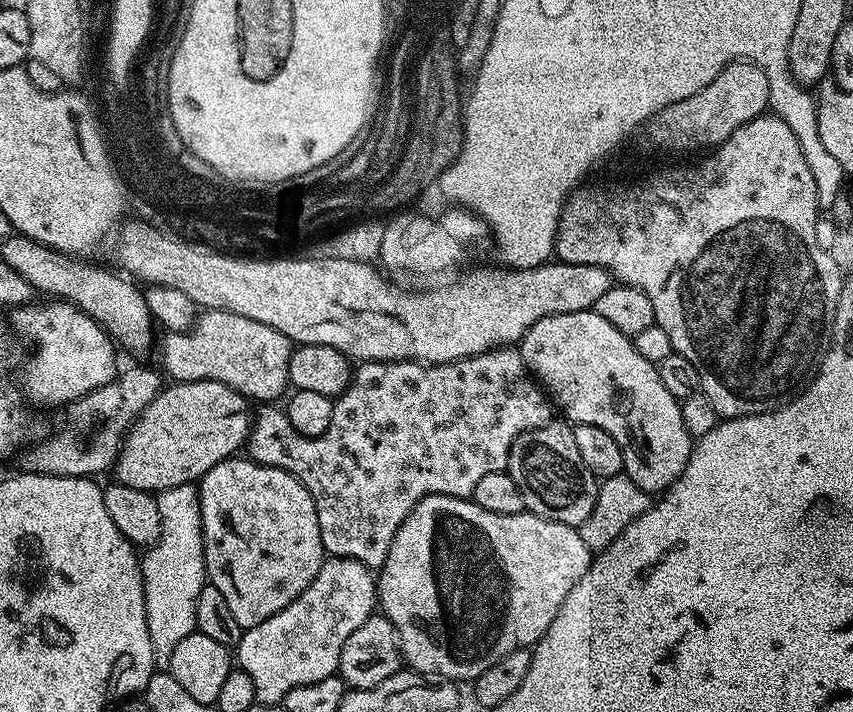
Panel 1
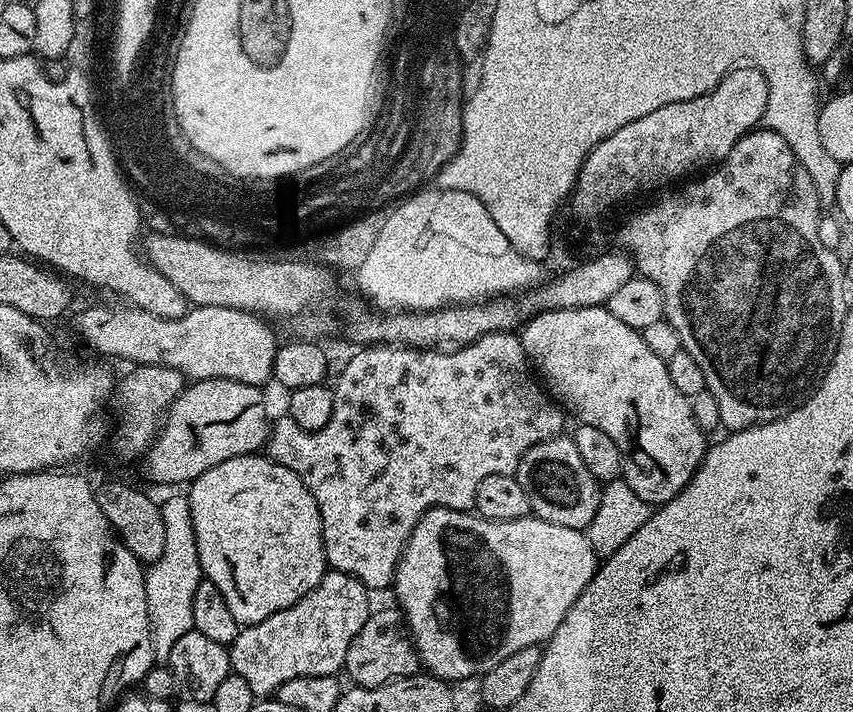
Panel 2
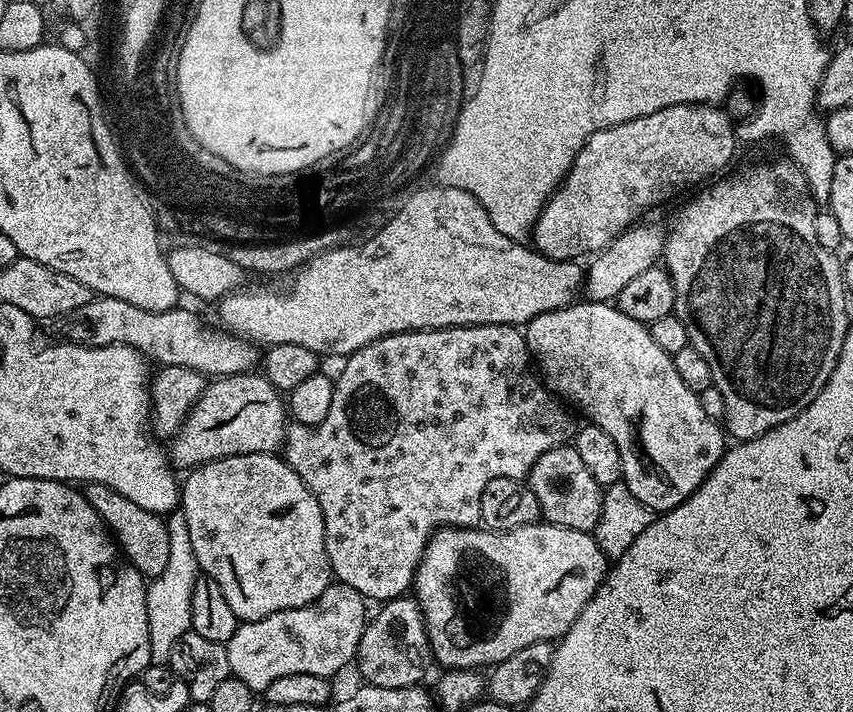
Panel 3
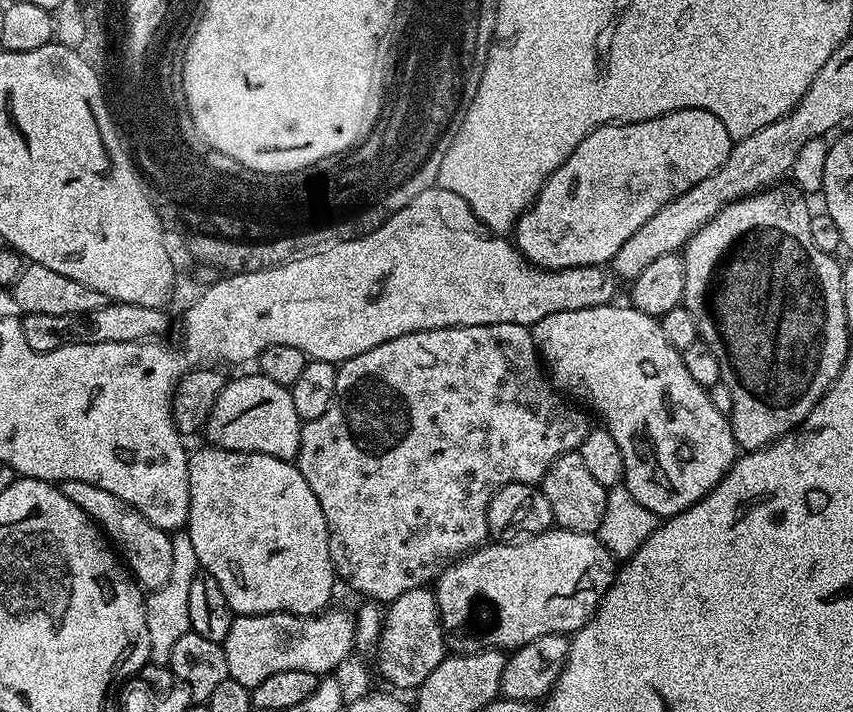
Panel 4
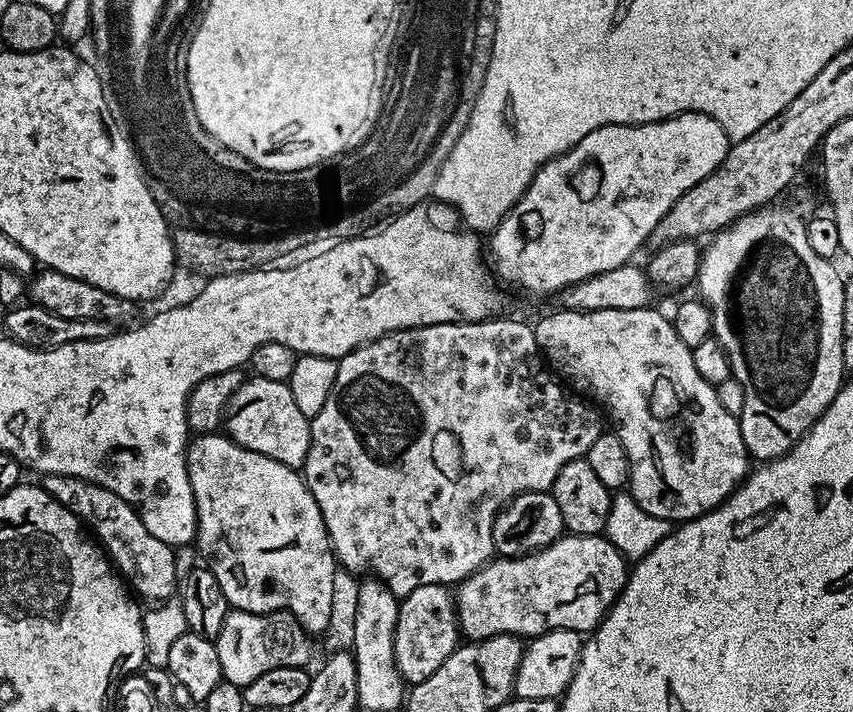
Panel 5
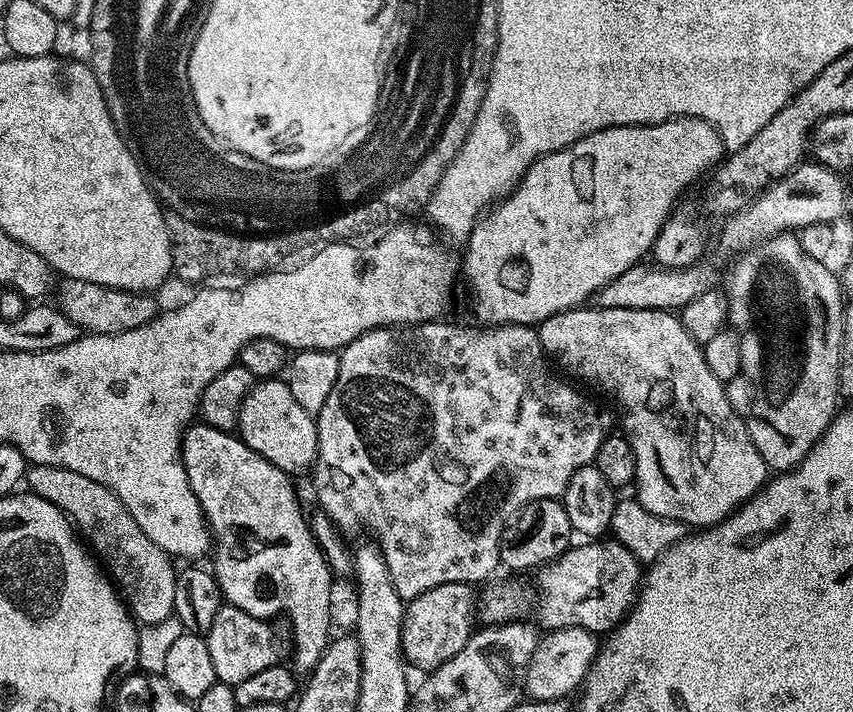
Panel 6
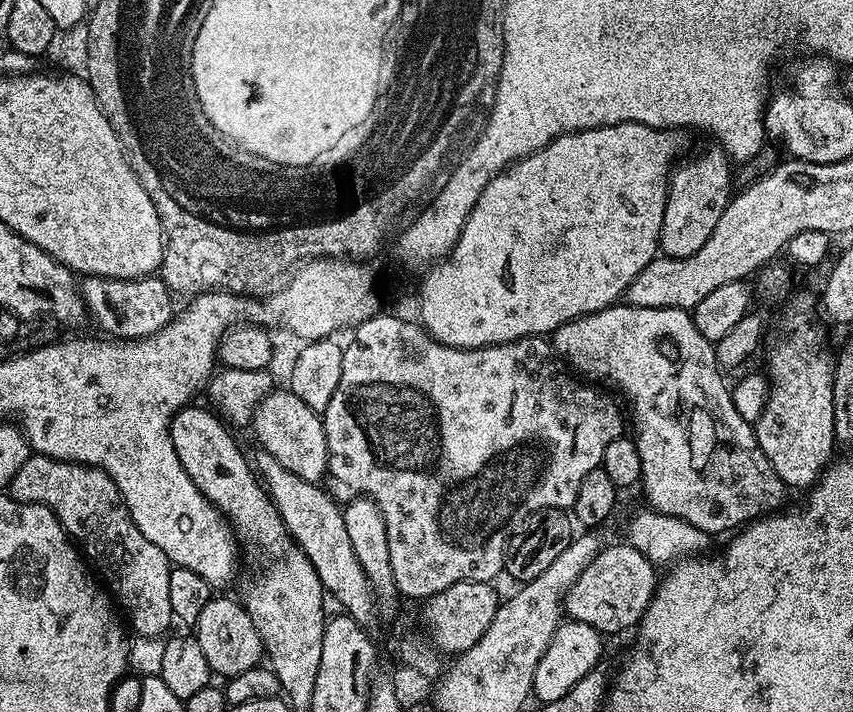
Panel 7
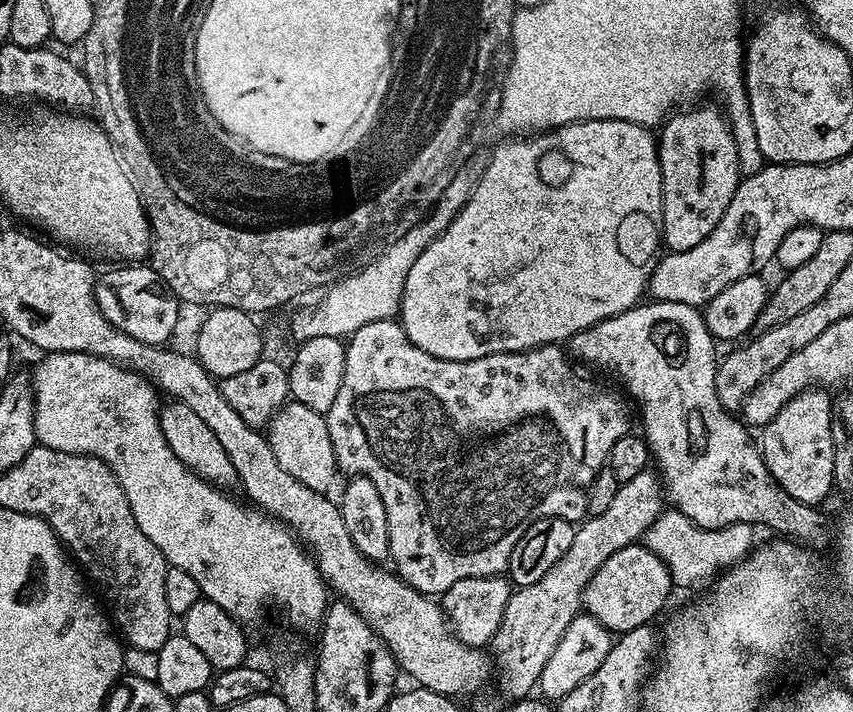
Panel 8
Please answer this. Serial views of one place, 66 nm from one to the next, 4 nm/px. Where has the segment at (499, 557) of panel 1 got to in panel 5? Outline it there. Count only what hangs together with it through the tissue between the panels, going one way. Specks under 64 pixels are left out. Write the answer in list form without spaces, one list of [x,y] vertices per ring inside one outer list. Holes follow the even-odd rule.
[[[565,534],[550,546],[529,556],[493,558],[474,574],[461,580],[454,592],[456,620],[465,641],[485,640],[495,636],[531,638],[550,630],[574,630],[591,633],[618,597],[628,581],[629,561],[603,535]]]

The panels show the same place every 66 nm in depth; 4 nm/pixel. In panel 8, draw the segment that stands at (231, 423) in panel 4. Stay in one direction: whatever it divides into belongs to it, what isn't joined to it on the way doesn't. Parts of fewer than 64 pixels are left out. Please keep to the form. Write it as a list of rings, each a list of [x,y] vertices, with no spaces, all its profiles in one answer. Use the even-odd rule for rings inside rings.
[[[289,402],[276,411],[276,416],[267,426],[266,435],[270,450],[274,450],[274,458],[278,458],[278,466],[282,466],[286,474],[294,474],[302,486],[310,486],[310,490],[315,492],[329,491],[328,487],[338,477],[338,469],[328,421],[321,413],[310,410],[310,406]]]

